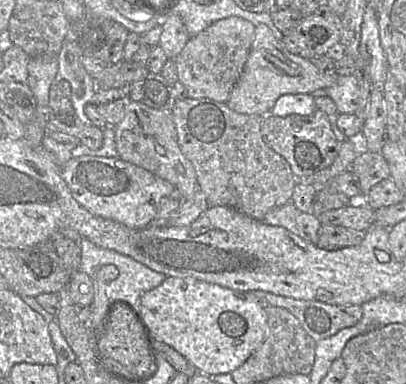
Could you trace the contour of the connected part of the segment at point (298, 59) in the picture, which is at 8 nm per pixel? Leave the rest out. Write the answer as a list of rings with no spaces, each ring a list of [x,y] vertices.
[[[266,24],[256,26],[254,40],[243,73],[230,93],[228,107],[237,113],[270,113],[277,99],[285,94],[309,93],[333,85],[339,78],[335,71],[322,71],[309,59],[289,52]]]

